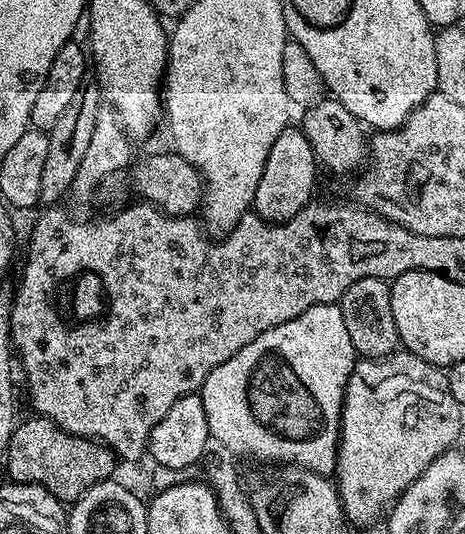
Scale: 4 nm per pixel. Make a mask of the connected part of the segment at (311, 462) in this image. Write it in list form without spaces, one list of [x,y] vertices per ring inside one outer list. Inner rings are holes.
[[[339,305],[315,306],[302,316],[294,316],[294,320],[286,320],[286,324],[278,324],[278,328],[270,328],[270,332],[262,332],[262,336],[254,336],[246,348],[234,352],[226,364],[218,364],[210,376],[200,385],[198,391],[202,400],[202,408],[206,408],[206,424],[208,433],[216,438],[232,454],[245,454],[248,458],[257,458],[260,464],[287,464],[289,466],[301,466],[315,474],[331,475],[336,468],[336,452],[340,444],[340,413],[344,410],[344,393],[356,366],[358,355],[354,344],[350,344],[350,332],[346,332],[346,320],[342,320],[342,312]]]

